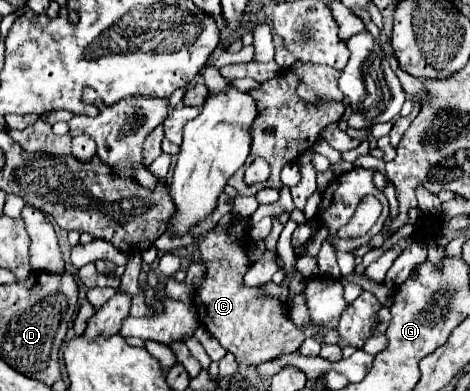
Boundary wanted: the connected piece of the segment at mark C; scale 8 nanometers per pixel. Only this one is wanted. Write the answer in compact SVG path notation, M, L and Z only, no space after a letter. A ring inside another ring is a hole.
M209 231L199 239L199 249L207 265L207 279L195 291L197 315L221 347L237 357L239 365L265 363L285 353L295 353L307 337L315 335L315 327L307 327L305 331L297 329L285 315L279 299L261 297L259 289L243 285L243 275L251 267L251 261L245 255L243 243L237 243L227 231Z

